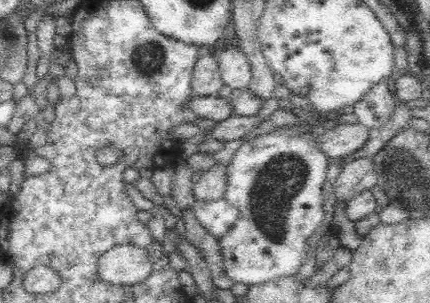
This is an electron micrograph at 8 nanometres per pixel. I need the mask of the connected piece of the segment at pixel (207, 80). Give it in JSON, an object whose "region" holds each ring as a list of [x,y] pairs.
{"region":[[[214,54],[201,55],[196,61],[192,77],[192,97],[211,97],[218,95],[223,83],[218,61]]]}

